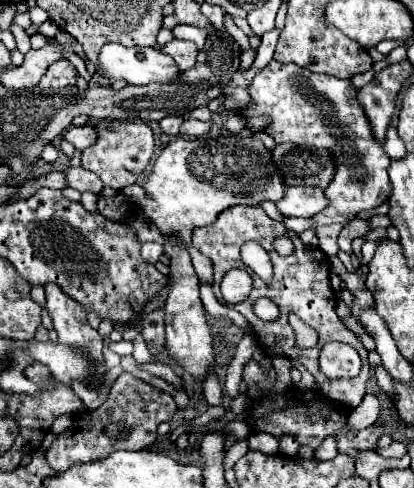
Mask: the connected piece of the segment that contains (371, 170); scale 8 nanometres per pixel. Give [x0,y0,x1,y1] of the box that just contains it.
[244,60,392,235]

